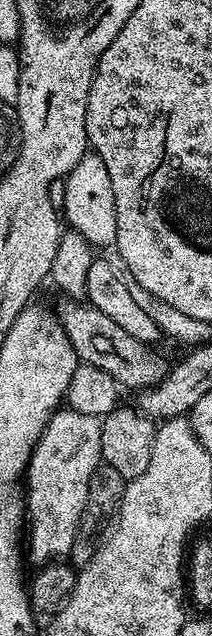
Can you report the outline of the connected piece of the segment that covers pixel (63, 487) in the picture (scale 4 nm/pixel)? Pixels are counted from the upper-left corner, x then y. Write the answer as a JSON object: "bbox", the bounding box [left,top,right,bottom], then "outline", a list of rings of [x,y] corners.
{"bbox":[25,407,103,567],"outline":[[[60,407],[49,419],[45,431],[39,436],[39,442],[31,451],[25,474],[25,513],[29,518],[29,532],[25,537],[25,553],[26,556],[28,553],[36,561],[36,566],[40,567],[49,561],[66,558],[80,536],[79,520],[84,520],[87,512],[89,479],[93,479],[93,471],[101,464],[102,426],[103,422],[100,418],[81,414],[68,407]]]}

